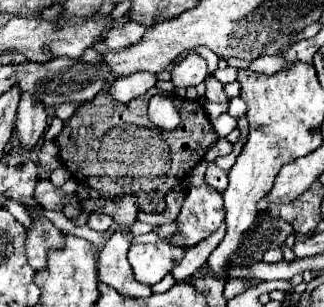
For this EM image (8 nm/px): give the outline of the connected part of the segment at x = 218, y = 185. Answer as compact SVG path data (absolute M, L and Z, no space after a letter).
M210 162L210 164L208 164L206 180L208 180L208 184L214 186L214 190L218 190L218 192L224 192L226 186L228 186L228 174L226 174L226 170L218 168L216 162Z

